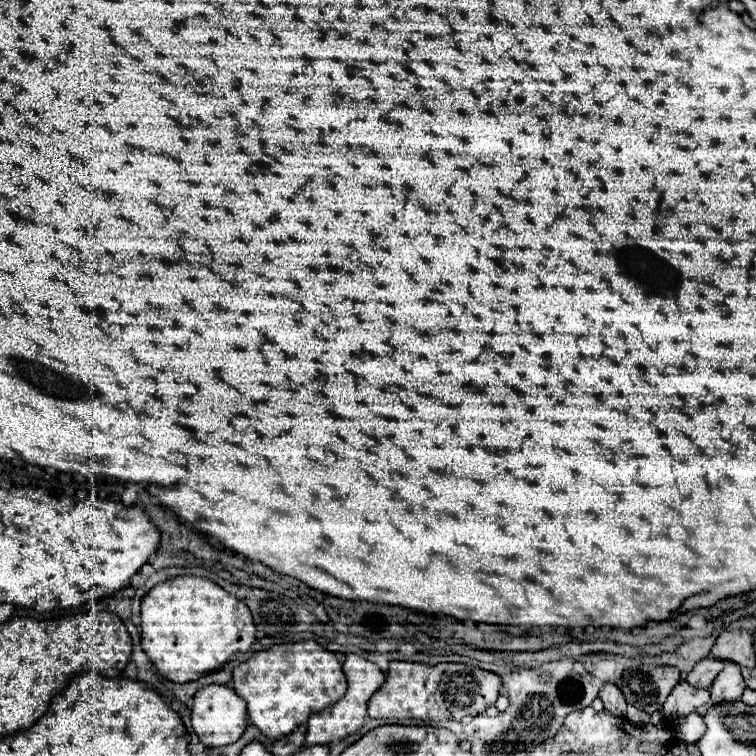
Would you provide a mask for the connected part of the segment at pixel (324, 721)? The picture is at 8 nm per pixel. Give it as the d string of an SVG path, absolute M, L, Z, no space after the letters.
M348 653L344 661L344 675L348 677L348 691L346 695L332 707L324 709L324 713L316 713L308 719L308 733L306 733L306 745L328 745L334 739L344 739L348 735L354 735L362 729L366 719L366 705L368 699L382 687L386 681L380 667L372 661L366 661L362 655Z

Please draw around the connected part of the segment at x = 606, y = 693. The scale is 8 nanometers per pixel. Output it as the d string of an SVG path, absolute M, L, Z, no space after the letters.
M604 685L604 689L600 689L600 699L612 715L626 717L626 699L616 685Z

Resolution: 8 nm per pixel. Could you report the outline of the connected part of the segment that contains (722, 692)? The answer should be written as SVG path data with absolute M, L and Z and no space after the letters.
M726 665L710 687L710 703L718 705L718 703L740 701L740 695L744 689L746 689L746 685L742 681L740 667L738 665Z

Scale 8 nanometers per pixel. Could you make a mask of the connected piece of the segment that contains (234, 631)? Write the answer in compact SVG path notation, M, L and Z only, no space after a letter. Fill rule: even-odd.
M176 577L168 579L142 599L142 623L140 623L140 637L142 649L156 665L156 669L174 683L188 683L200 679L204 673L220 671L228 661L232 661L234 653L250 651L250 645L256 641L256 627L250 615L250 609L238 597L230 595L222 587L218 587L210 579L200 577Z

